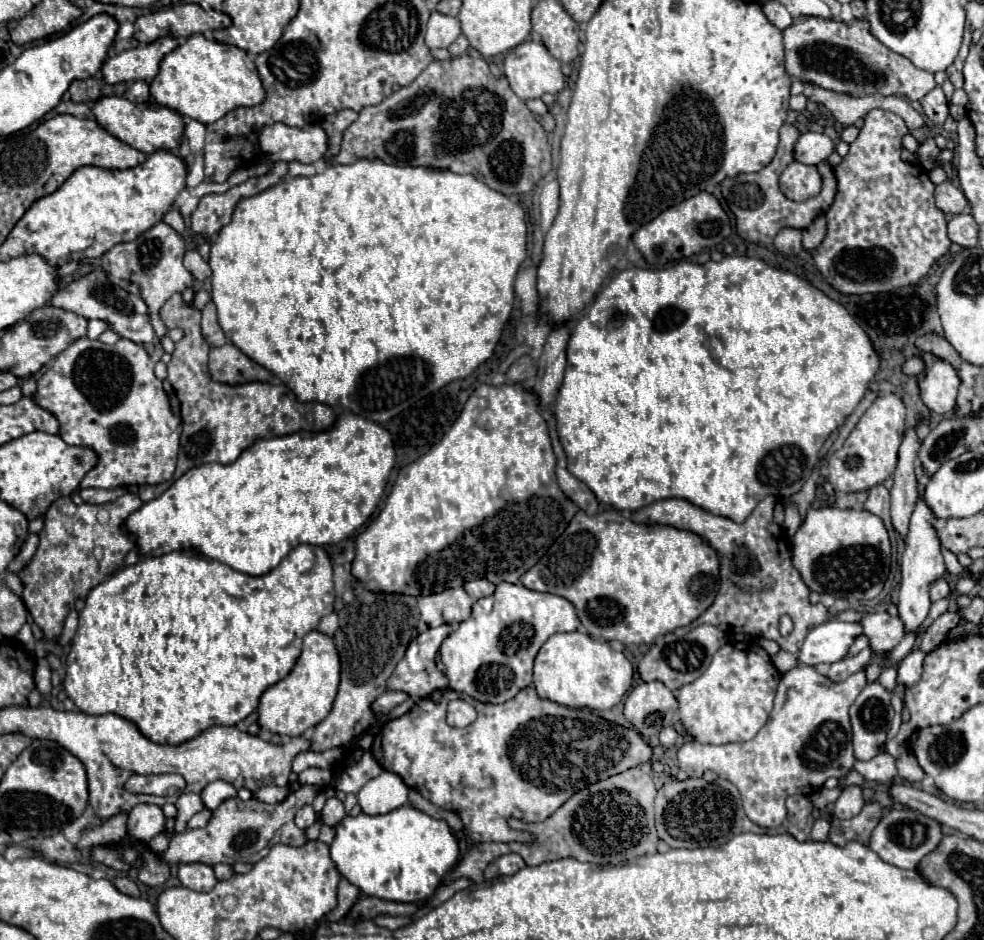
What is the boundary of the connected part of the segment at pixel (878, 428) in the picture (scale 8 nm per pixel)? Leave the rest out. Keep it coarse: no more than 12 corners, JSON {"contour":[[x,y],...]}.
{"contour":[[880,395],[828,457],[834,491],[892,477],[906,407]]}

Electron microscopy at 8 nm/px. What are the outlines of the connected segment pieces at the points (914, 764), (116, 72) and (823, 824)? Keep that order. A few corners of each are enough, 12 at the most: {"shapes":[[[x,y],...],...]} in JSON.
{"shapes":[[[912,753],[896,761],[898,775],[910,783],[922,781],[924,771]],[[178,39],[122,51],[102,63],[104,83],[152,81]],[[818,819],[812,827],[810,839],[826,841],[830,823]]]}

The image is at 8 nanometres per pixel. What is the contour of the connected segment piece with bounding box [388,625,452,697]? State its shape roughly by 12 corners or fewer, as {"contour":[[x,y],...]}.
{"contour":[[450,625],[418,635],[388,687],[410,697],[446,689],[436,653]]}

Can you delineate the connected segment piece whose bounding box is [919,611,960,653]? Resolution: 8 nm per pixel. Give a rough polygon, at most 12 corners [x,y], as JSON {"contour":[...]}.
{"contour":[[942,613],[921,635],[919,649],[928,653],[947,638],[960,617]]}

